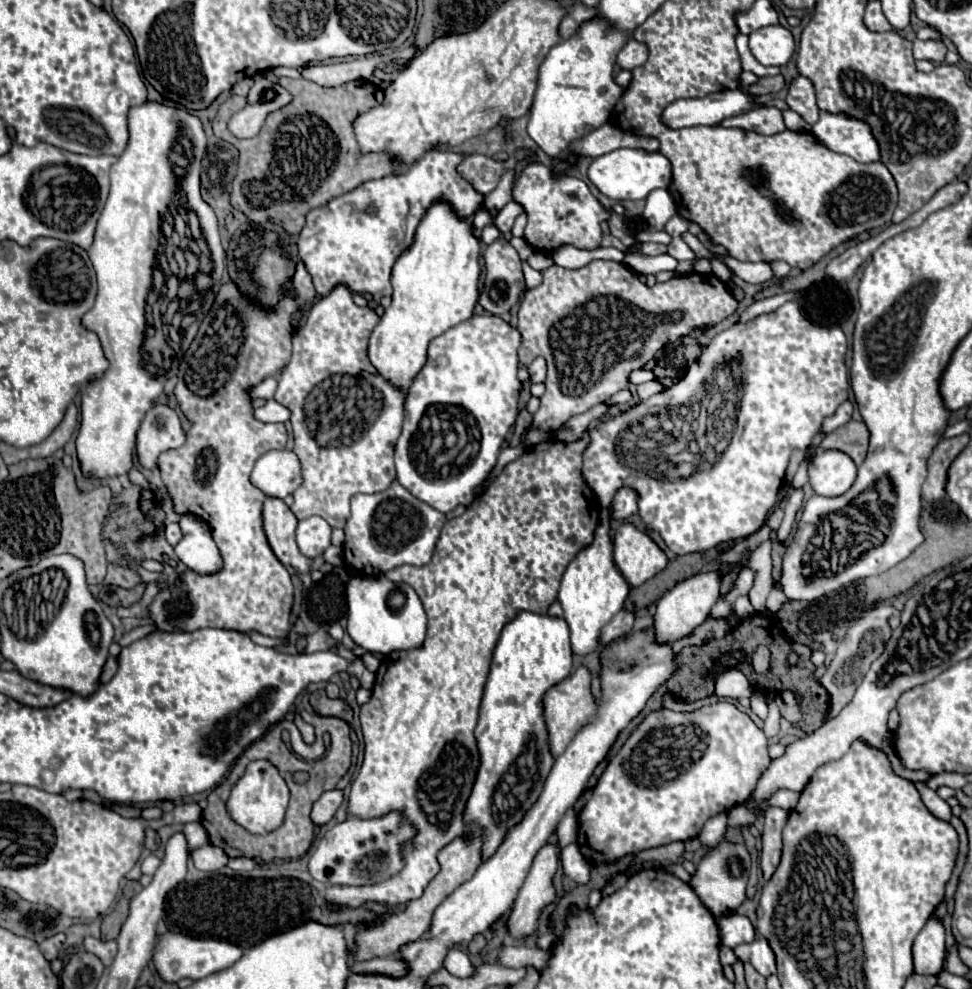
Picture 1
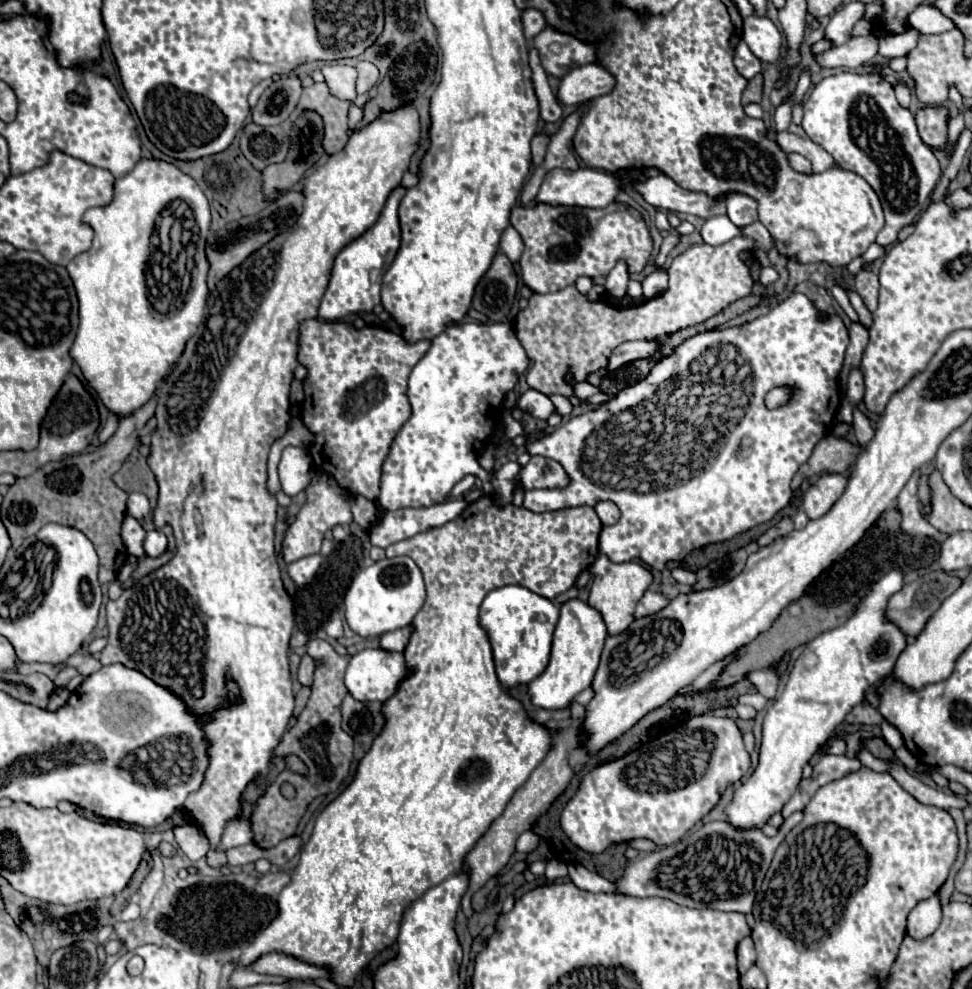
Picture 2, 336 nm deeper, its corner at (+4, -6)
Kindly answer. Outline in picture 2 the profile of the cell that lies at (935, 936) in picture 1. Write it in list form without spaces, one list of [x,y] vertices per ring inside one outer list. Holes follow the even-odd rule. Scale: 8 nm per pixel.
[[[937,894],[917,904],[907,920],[907,934],[915,940],[925,940],[925,936],[931,936],[941,922],[941,904]]]

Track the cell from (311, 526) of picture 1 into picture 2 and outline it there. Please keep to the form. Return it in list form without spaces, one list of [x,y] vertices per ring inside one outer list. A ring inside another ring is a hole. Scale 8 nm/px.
[[[313,554],[313,556],[305,556],[305,558],[297,560],[297,562],[291,562],[289,568],[287,568],[287,572],[289,572],[291,580],[297,586],[305,586],[305,584],[309,584],[313,580],[319,564],[321,564],[321,556]]]

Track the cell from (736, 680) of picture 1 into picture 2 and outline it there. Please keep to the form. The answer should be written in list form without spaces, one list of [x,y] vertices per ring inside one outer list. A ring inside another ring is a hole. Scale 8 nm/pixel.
[[[755,692],[755,694],[743,694],[743,696],[739,696],[739,704],[749,704],[755,710],[761,710],[761,708],[767,706],[767,698],[761,696],[759,692]]]

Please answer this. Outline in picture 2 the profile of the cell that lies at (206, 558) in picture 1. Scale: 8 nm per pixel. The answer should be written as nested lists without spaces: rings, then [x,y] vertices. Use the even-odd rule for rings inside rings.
[[[151,530],[151,532],[147,532],[143,546],[145,546],[147,556],[157,558],[167,550],[167,536],[163,532],[159,532],[159,530]]]

